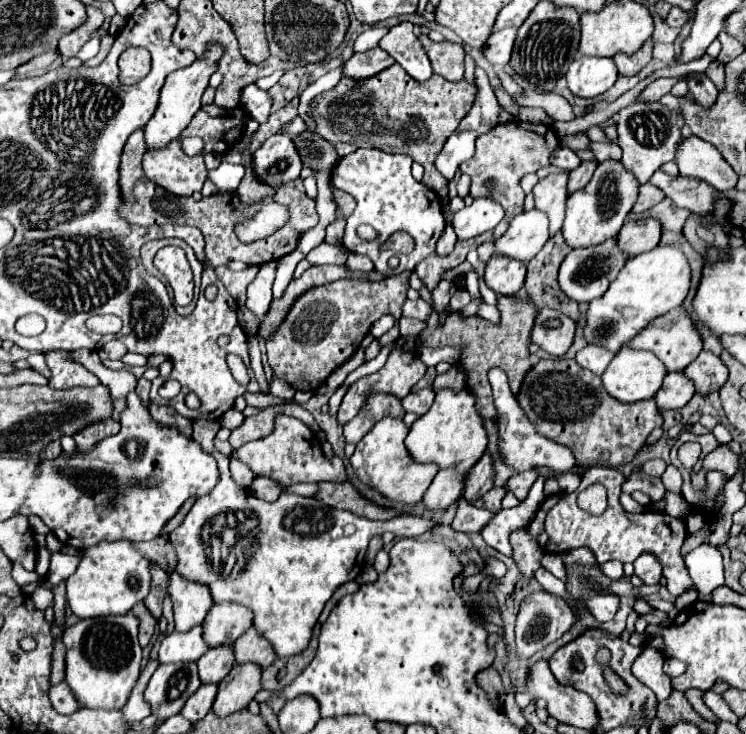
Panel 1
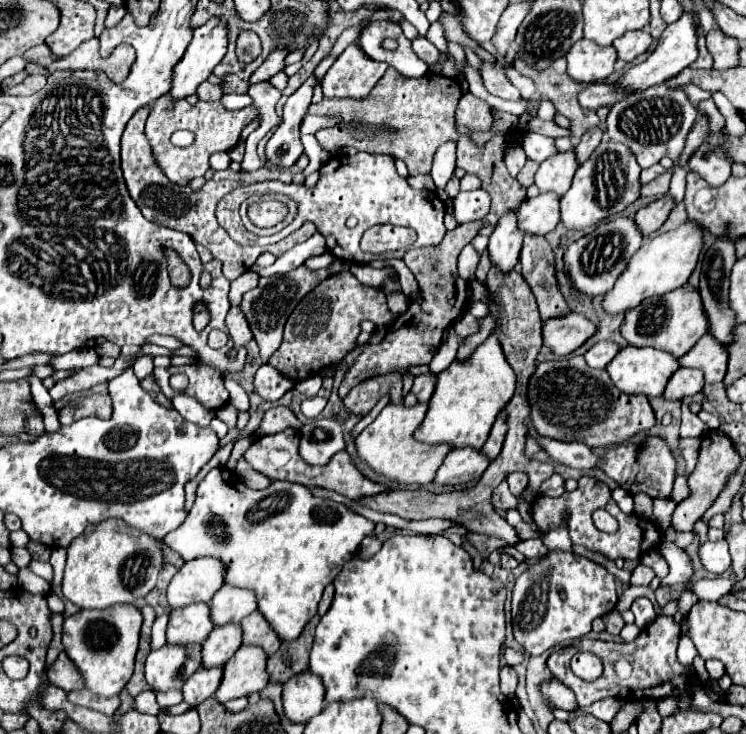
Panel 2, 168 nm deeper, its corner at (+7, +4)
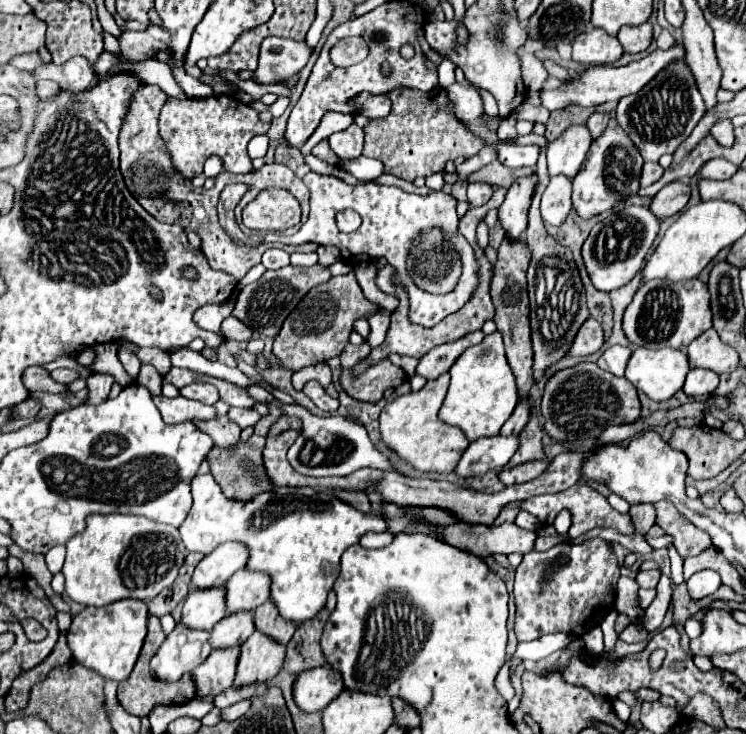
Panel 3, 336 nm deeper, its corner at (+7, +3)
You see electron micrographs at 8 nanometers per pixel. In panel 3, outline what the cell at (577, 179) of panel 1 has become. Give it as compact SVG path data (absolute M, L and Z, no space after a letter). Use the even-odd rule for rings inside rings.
M593 112L587 120L587 128L591 130L591 136L597 138L605 128L607 128L607 122L609 122L609 114L607 112Z

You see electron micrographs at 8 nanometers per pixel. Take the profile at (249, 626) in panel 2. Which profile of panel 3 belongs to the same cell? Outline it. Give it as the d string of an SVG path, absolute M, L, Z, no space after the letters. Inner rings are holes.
M269 598L265 604L261 604L255 610L255 628L261 630L263 634L271 636L273 640L287 644L289 638L295 634L293 622L285 622L279 614L277 614L277 606L273 606L273 600Z

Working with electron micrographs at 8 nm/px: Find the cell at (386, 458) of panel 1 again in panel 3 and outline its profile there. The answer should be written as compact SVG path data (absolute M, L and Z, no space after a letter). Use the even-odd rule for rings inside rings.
M449 373L437 380L429 380L419 392L411 392L389 402L381 412L381 436L383 442L409 462L419 472L453 472L461 454L467 450L469 440L463 430L439 422L439 408L449 388Z

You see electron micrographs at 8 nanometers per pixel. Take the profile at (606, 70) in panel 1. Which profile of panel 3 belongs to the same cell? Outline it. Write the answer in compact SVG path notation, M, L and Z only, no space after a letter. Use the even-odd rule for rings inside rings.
M587 28L573 40L573 60L583 64L611 64L623 54L621 42L601 28Z

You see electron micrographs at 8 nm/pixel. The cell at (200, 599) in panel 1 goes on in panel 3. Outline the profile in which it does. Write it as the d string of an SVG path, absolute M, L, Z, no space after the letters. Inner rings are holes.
M227 542L217 546L211 554L207 554L193 572L191 588L211 588L225 584L237 570L245 568L245 562L249 558L249 550L241 546L239 542Z

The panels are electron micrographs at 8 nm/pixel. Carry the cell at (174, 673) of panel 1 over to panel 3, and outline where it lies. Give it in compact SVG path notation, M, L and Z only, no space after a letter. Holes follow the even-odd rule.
M177 624L153 656L151 670L159 680L175 682L185 672L197 668L211 654L211 650L209 632L189 630L187 626Z

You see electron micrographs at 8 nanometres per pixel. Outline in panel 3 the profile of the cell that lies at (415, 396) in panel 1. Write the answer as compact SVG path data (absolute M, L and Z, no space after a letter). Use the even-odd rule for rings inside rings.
M479 330L479 332L467 334L465 338L461 338L461 340L457 340L457 342L449 342L449 344L445 344L445 346L433 348L429 354L425 354L425 356L419 360L417 372L419 372L421 376L425 376L427 380L435 380L435 378L441 376L443 372L447 372L447 370L453 366L453 362L455 362L467 348L479 344L479 342L483 340L483 336L485 336L485 334Z

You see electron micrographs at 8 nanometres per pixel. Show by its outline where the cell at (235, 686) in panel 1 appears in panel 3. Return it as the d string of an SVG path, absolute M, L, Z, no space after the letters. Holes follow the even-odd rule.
M255 630L241 646L233 686L241 688L255 682L269 682L281 670L283 660L285 660L285 644L273 642L273 638Z

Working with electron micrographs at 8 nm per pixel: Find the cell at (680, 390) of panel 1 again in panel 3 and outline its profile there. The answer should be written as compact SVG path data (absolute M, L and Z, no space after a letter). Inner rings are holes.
M693 368L687 374L683 392L691 398L699 398L699 396L711 396L715 392L715 388L719 386L719 376L713 374L713 370L701 370L701 368Z

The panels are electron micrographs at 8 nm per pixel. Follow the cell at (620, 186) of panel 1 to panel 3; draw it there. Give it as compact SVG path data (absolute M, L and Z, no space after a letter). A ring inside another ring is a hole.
M619 124L607 126L603 134L593 140L579 174L573 178L573 206L577 214L581 218L593 218L615 208L625 198L635 196L639 190L641 166L643 158L637 146L633 146L631 138L625 134L625 130L621 130Z

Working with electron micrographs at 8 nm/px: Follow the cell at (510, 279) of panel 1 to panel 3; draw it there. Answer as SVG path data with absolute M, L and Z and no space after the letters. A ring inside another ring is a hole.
M533 172L513 182L511 188L507 190L505 200L499 208L499 220L507 230L509 238L519 238L527 228L527 212L537 184L539 184L539 178L537 178L537 172Z

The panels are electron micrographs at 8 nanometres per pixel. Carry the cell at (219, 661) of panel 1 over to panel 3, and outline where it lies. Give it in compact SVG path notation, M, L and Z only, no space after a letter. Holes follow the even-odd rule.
M241 610L241 614L229 614L211 630L213 648L229 648L243 644L253 634L253 610Z

